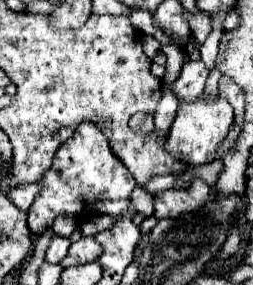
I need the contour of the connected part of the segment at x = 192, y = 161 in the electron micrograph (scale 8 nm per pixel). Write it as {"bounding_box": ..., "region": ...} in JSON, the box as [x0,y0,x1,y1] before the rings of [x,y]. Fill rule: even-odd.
{"bounding_box":[164,96,234,166],"region":[[[200,96],[192,104],[182,104],[178,108],[178,114],[174,118],[174,124],[170,128],[168,140],[164,144],[166,152],[172,154],[176,160],[190,164],[190,166],[202,166],[210,164],[218,158],[216,150],[228,136],[228,130],[234,122],[234,112],[230,110],[230,104],[224,98],[218,98],[218,102],[206,102],[204,96]]]}

